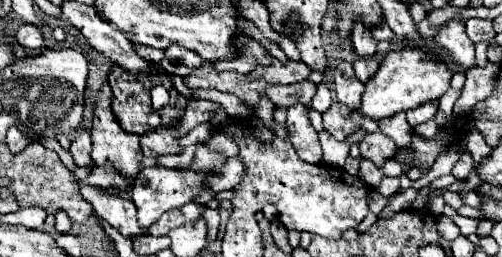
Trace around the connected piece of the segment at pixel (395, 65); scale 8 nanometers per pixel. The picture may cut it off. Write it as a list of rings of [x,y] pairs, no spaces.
[[[404,48],[398,52],[388,52],[388,56],[380,64],[380,70],[374,74],[374,78],[366,82],[360,114],[380,122],[388,116],[394,116],[396,112],[418,108],[428,100],[440,98],[450,88],[450,78],[452,78],[452,72],[448,70],[448,66],[440,58],[424,50]]]

